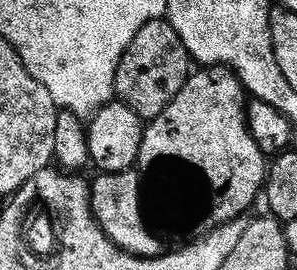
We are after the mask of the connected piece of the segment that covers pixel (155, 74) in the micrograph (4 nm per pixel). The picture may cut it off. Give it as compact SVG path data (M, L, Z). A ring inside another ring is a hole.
M165 18L149 20L140 26L140 30L136 30L136 38L128 42L116 66L114 95L143 122L148 122L160 114L160 110L164 110L164 106L168 106L176 94L180 94L180 86L184 86L191 71L192 61L184 42L180 42L180 34L176 34L176 30Z

